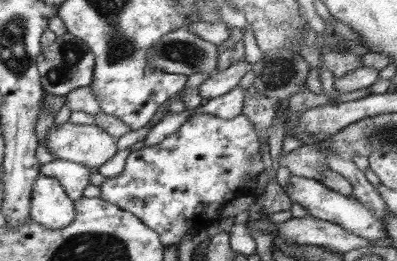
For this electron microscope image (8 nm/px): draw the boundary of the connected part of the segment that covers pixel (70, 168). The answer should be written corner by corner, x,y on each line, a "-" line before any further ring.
55,159
43,164
40,173
47,177
55,177
64,186
65,193
74,201
83,197
84,189
89,185
91,171
79,163

